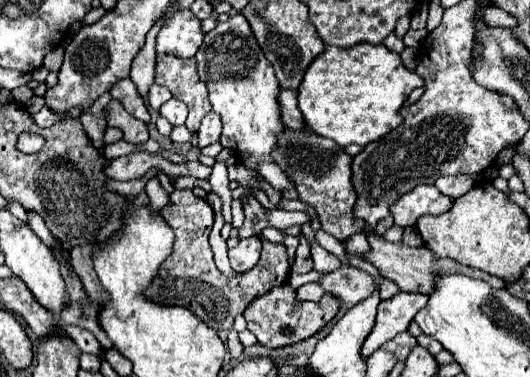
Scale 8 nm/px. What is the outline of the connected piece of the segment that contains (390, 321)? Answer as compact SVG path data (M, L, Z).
M396 293L394 297L382 301L378 305L378 317L372 333L364 341L362 353L364 357L370 357L380 345L396 337L398 333L406 331L414 315L428 303L428 295L424 293Z

